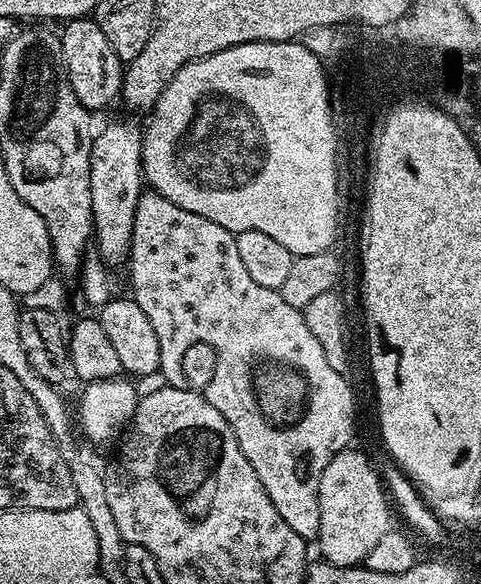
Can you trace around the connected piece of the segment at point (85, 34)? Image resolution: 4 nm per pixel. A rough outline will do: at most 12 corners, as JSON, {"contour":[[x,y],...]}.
{"contour":[[89,16],[60,29],[76,99],[97,111],[122,93],[124,63]]}

